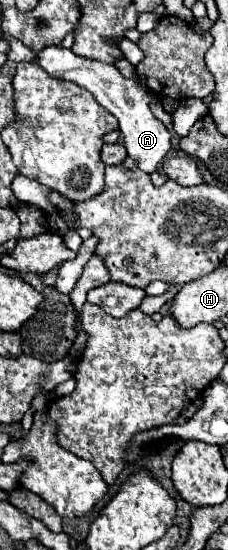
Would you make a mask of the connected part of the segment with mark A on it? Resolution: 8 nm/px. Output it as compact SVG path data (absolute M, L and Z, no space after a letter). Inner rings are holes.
M61 46L43 48L43 52L37 54L37 64L43 70L47 70L53 78L73 82L73 84L85 88L87 92L91 92L93 98L119 120L119 132L125 138L127 154L137 160L137 164L143 172L151 174L157 170L159 162L165 158L165 154L171 148L171 134L163 126L163 122L157 120L153 116L153 112L149 110L153 96L151 96L151 92L147 92L147 88L143 88L143 84L139 84L137 78L127 80L121 76L121 72L115 66L97 64L95 60L83 60L81 56L75 56L69 48L61 48Z

